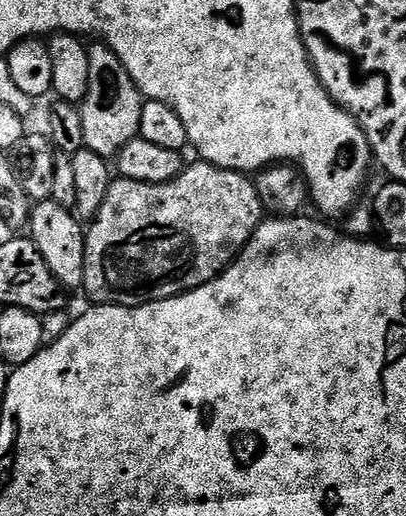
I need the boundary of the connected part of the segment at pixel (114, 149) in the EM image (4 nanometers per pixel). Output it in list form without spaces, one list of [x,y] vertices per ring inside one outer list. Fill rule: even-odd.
[[[95,41],[88,46],[89,53],[89,89],[85,93],[79,107],[81,113],[81,129],[85,133],[84,148],[97,157],[111,161],[129,145],[129,141],[139,138],[141,129],[141,109],[144,97],[137,89],[133,77],[129,77],[129,69],[121,65],[121,57],[113,53],[106,43]]]

